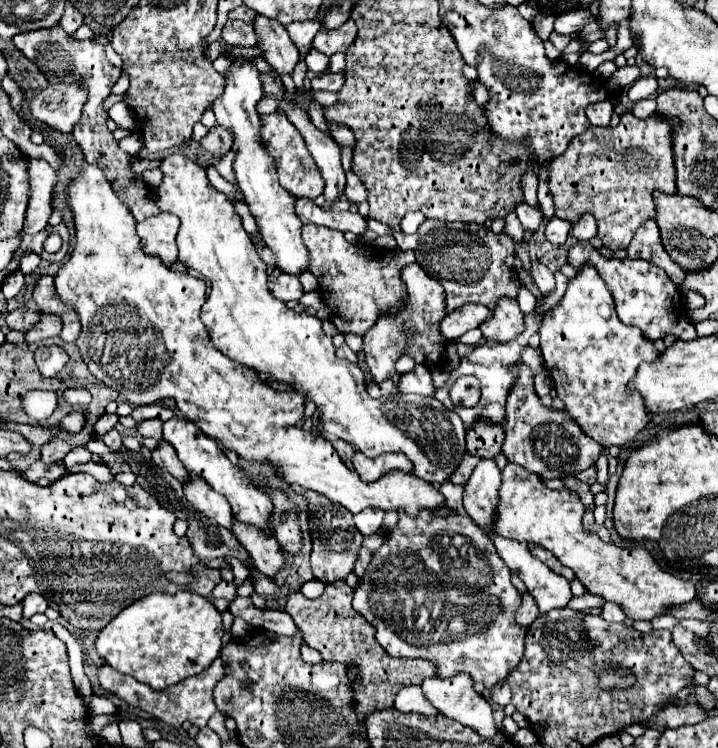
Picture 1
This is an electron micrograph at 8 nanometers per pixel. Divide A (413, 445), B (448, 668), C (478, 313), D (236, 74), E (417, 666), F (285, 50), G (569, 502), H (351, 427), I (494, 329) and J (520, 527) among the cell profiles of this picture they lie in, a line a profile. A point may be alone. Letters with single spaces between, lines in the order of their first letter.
A H
B
C
D
E
F
G J
I

